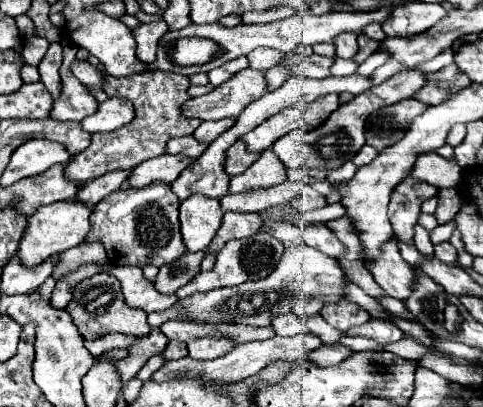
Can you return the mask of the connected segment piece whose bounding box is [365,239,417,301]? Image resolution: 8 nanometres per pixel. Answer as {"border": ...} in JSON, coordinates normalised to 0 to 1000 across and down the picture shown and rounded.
{"border":[[[814,587],[801,592],[801,602],[793,602],[789,631],[760,646],[756,656],[772,671],[772,686],[801,715],[805,730],[843,740],[843,730],[851,730],[851,720],[859,715],[863,700],[859,671],[830,636],[822,597]]]}

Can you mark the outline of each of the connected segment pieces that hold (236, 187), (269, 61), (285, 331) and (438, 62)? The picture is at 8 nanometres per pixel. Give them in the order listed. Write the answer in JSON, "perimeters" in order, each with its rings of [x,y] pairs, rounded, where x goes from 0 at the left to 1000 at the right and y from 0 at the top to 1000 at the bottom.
{"perimeters":[[[[553,366],[507,425],[487,430],[476,442],[474,472],[499,474],[520,464],[551,464],[561,455],[586,450],[590,440],[594,440],[594,430],[590,430],[586,400],[561,366]]],[[[553,115],[524,120],[524,125],[511,135],[516,165],[520,165],[520,170],[540,170],[540,174],[553,174],[557,165],[573,160],[582,140],[586,140],[586,130],[578,130],[573,120],[553,120]]],[[[594,769],[594,774],[573,779],[573,784],[561,794],[561,803],[569,808],[573,823],[586,828],[609,826],[611,818],[627,818],[627,813],[636,813],[631,794],[627,794],[611,769]]],[[[936,118],[923,120],[905,140],[876,155],[863,160],[861,170],[872,170],[880,177],[901,177],[913,172],[915,167],[940,155],[940,125]]]]}

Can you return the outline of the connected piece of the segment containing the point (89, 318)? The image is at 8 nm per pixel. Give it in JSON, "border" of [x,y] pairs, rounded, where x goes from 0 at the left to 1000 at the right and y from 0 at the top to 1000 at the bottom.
{"border":[[[201,671],[193,681],[159,695],[151,705],[151,735],[135,759],[139,759],[139,769],[147,769],[147,784],[155,789],[164,818],[176,833],[188,833],[188,828],[201,833],[201,828],[222,823],[230,813],[263,818],[263,823],[284,818],[284,828],[304,823],[313,813],[313,803],[304,799],[304,769],[259,749],[255,725],[251,725],[251,695],[226,671]]]}

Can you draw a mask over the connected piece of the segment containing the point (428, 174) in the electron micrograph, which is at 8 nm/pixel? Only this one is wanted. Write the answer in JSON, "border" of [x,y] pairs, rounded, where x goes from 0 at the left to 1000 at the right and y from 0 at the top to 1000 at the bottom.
{"border":[[[896,376],[867,381],[859,415],[851,420],[851,435],[884,445],[901,459],[946,459],[963,430],[963,415],[950,410],[942,396],[909,386]]]}

